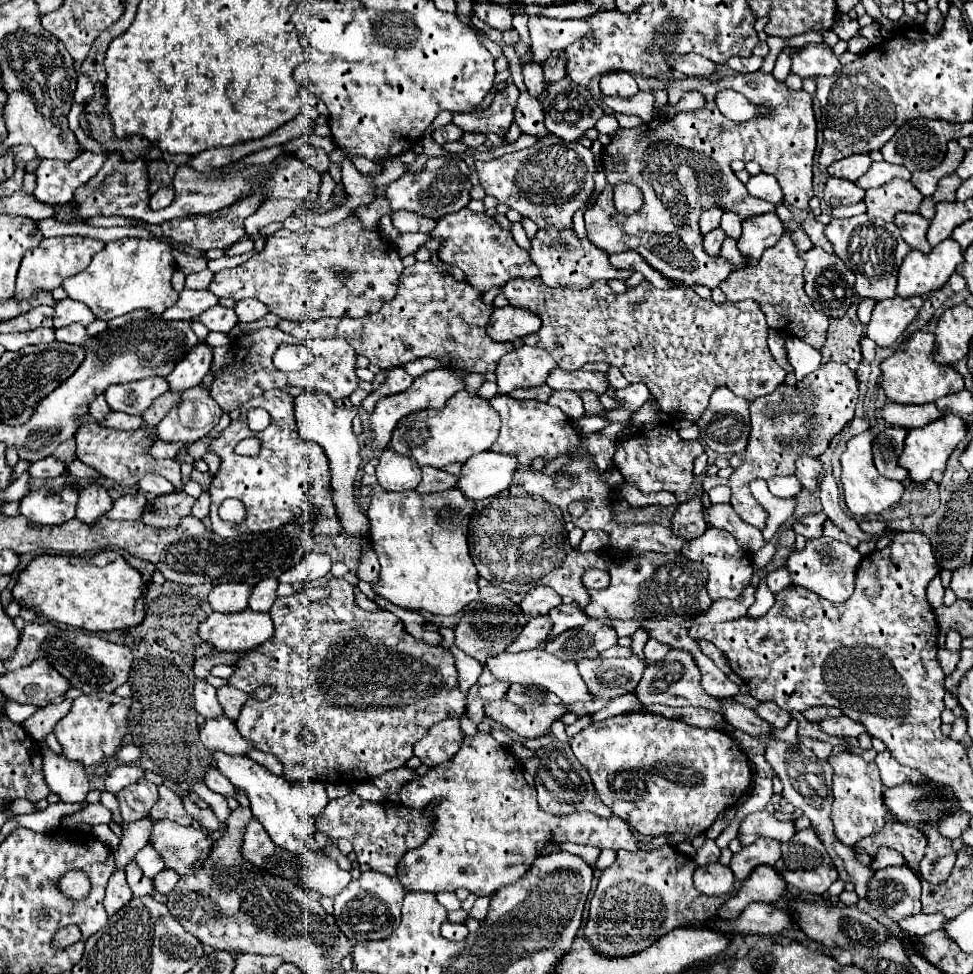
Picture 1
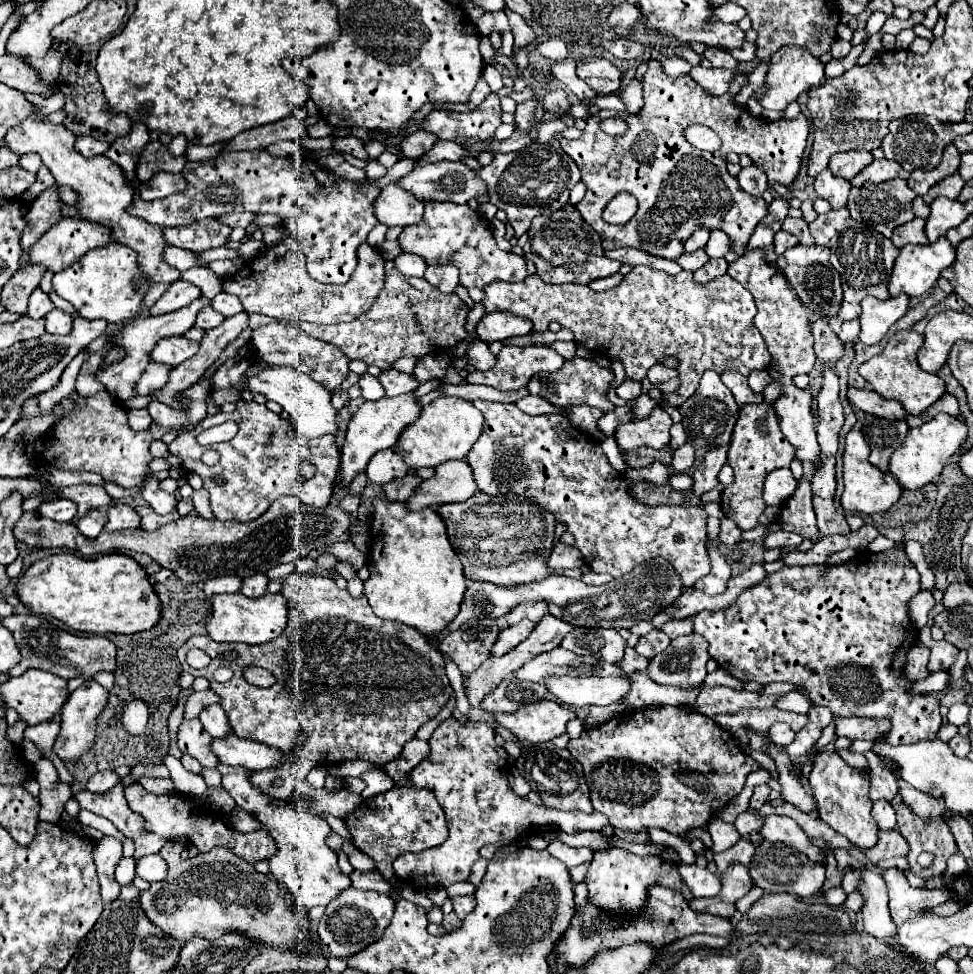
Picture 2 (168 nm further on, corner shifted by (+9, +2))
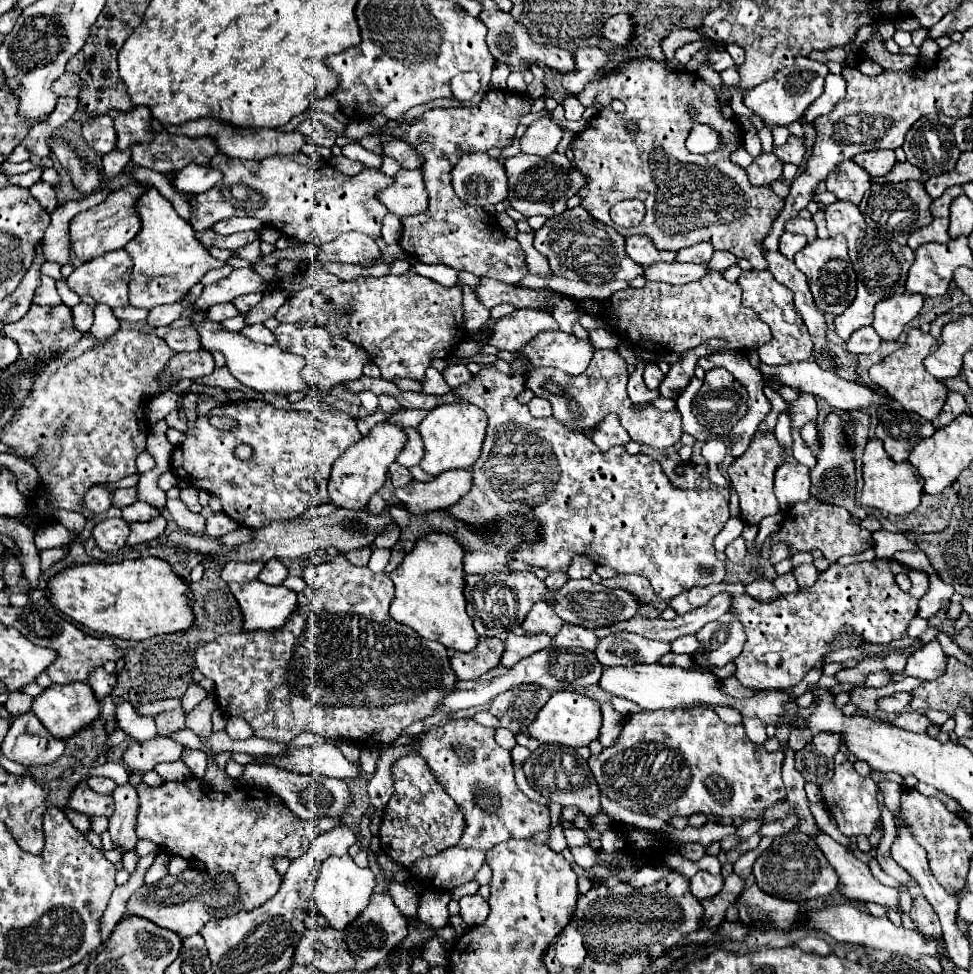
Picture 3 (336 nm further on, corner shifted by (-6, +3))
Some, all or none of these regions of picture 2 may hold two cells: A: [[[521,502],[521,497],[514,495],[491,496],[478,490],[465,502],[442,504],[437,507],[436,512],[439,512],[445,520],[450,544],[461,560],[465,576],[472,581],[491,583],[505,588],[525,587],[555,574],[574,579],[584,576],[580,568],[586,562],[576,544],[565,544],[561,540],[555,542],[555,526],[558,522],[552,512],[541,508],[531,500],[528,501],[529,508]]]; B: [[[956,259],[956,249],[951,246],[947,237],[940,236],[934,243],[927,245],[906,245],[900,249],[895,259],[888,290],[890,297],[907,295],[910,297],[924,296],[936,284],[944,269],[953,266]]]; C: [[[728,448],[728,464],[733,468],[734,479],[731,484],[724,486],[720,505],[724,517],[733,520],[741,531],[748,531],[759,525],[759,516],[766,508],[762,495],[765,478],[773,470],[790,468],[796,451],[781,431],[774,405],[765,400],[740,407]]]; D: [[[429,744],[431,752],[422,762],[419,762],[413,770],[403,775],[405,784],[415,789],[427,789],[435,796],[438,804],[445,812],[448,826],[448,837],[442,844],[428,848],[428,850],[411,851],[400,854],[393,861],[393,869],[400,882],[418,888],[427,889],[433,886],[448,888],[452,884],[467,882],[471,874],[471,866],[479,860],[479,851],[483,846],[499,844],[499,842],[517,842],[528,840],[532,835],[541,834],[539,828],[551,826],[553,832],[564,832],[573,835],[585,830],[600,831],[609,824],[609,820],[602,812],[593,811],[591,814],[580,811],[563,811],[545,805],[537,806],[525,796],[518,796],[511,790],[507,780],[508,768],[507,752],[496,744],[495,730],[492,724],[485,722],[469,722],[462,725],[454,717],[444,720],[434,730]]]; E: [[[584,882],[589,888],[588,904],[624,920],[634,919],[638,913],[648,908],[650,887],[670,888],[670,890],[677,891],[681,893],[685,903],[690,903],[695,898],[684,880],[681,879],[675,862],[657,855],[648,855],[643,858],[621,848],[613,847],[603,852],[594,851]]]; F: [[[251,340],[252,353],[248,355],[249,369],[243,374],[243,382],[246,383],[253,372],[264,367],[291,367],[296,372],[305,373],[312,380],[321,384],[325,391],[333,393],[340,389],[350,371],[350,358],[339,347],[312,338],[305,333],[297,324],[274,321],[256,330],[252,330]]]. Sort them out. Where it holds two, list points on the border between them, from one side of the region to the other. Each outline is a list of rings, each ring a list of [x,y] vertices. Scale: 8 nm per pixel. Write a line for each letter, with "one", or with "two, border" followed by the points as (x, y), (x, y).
A: two, border (556, 543), (552, 547), (547, 563), (557, 569), (579, 569)
B: one
C: one
D: one
E: one
F: one

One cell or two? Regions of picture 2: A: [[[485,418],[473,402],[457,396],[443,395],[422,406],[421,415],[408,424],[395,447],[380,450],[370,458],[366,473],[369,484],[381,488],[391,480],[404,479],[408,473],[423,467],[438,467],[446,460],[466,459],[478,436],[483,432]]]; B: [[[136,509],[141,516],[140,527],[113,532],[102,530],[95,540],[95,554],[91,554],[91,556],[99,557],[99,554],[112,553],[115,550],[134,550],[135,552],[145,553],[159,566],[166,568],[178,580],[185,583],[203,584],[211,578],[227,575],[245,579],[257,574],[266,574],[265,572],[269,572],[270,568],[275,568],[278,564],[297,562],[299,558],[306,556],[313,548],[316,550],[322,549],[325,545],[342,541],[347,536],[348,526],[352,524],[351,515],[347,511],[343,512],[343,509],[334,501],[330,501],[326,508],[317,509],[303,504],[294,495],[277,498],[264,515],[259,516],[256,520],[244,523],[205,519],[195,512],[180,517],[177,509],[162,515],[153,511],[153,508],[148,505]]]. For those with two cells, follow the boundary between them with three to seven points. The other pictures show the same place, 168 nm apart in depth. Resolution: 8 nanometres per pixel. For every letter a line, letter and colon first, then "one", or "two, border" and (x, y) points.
A: two, border (393, 448), (401, 459), (410, 471)
B: two, border (179, 517), (164, 523), (156, 529), (146, 530), (139, 527)

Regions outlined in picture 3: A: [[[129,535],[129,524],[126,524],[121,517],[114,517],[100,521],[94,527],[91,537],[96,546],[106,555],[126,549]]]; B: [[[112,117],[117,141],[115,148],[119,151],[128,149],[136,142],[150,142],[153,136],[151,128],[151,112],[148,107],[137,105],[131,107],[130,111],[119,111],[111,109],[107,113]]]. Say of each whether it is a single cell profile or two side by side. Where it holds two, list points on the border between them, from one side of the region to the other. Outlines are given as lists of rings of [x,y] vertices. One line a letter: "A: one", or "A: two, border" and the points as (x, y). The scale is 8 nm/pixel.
A: one
B: one

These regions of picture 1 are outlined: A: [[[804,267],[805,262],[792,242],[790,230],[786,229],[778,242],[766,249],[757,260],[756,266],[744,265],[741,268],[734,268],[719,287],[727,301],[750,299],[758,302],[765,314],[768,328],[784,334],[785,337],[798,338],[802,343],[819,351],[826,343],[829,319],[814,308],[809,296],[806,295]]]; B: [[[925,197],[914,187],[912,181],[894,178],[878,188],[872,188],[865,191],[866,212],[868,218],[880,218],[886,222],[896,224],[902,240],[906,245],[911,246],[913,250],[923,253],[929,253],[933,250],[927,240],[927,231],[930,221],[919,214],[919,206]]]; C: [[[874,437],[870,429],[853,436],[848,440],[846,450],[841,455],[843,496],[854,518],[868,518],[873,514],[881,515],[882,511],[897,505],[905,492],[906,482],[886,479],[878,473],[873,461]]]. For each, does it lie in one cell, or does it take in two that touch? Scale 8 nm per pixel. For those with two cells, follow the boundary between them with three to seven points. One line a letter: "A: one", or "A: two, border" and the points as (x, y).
A: one
B: two, border (918, 213), (898, 212), (894, 216), (894, 222)
C: one

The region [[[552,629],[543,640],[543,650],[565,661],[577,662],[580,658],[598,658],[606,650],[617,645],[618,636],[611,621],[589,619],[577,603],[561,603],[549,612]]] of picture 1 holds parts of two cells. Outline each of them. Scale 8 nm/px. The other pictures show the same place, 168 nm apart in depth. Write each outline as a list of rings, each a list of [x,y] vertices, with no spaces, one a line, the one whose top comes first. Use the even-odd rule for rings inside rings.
[[[561,603],[549,612],[549,618],[552,621],[552,629],[548,636],[543,640],[543,646],[550,641],[553,641],[566,630],[571,630],[575,627],[584,627],[589,621],[589,617],[582,612],[577,603],[565,604]]]
[[[589,619],[584,627],[575,627],[558,635],[543,646],[543,650],[565,661],[577,662],[580,658],[598,658],[617,645],[618,636],[611,621]]]

